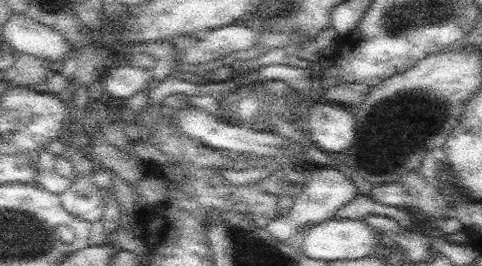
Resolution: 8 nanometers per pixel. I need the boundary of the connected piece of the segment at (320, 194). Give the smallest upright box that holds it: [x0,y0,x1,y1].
[265,166,359,242]

